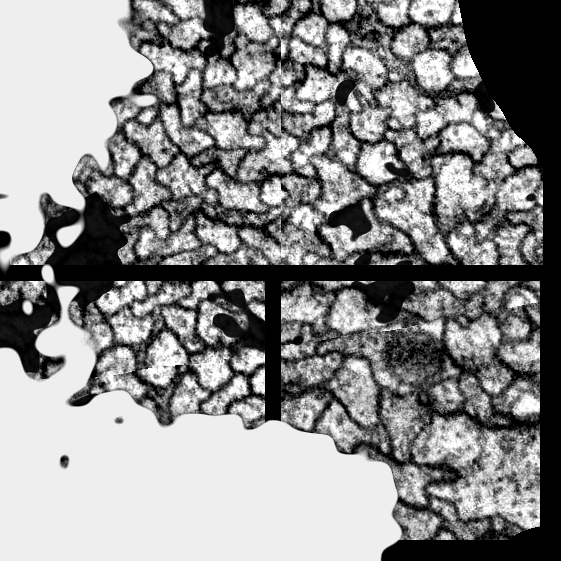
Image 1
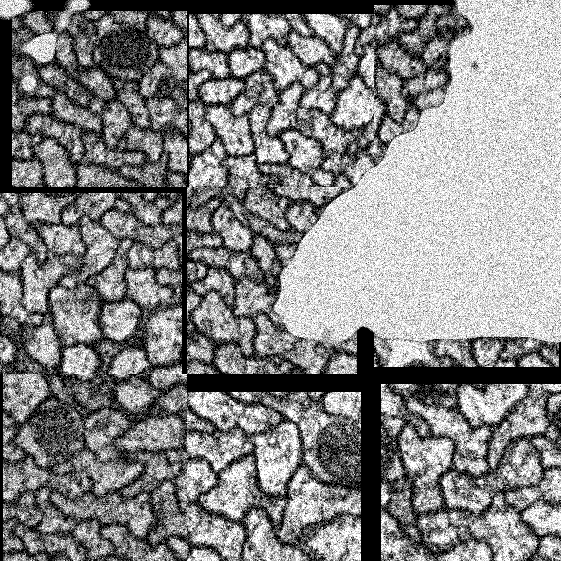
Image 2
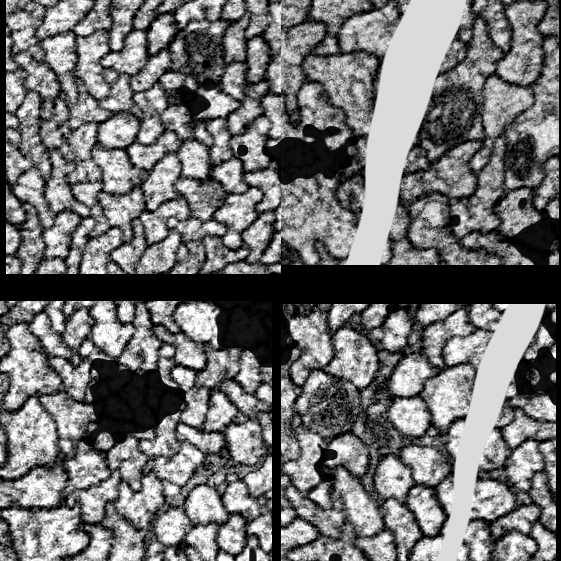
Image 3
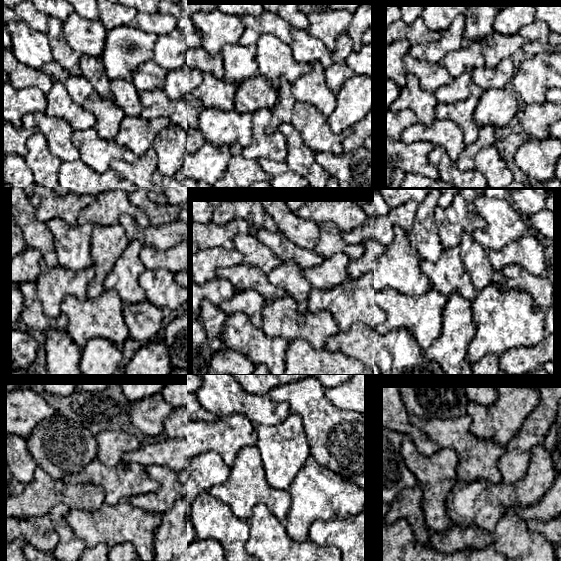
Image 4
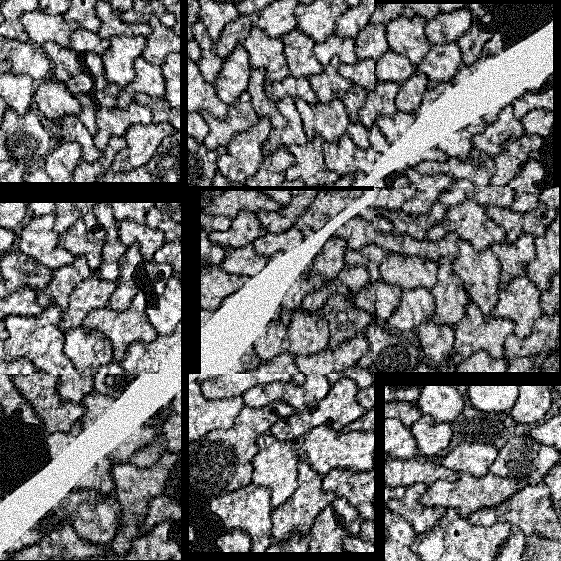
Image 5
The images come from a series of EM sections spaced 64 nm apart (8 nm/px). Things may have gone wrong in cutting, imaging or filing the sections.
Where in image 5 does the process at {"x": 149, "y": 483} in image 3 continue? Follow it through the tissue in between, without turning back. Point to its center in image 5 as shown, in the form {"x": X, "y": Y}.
{"x": 37, "y": 241}

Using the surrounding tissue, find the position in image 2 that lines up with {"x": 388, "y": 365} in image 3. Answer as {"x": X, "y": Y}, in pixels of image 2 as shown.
{"x": 28, "y": 367}

